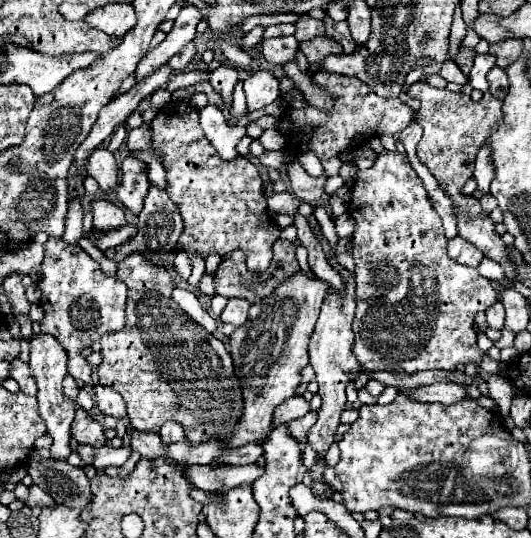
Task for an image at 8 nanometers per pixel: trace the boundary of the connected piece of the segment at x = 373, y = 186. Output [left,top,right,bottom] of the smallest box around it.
[349,153,513,417]

